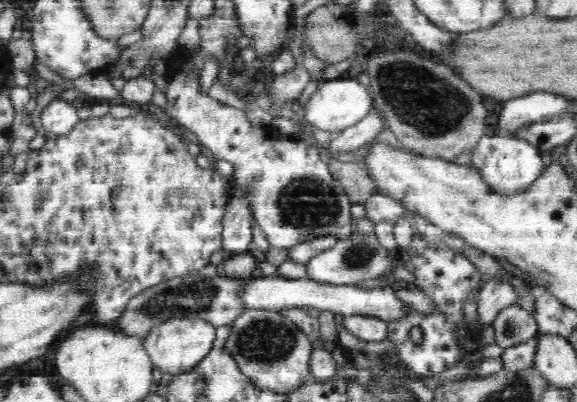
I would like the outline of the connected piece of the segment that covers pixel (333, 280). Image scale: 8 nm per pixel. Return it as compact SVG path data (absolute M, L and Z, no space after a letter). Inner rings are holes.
M358 230L347 239L340 239L339 244L334 248L308 260L305 264L306 280L330 286L362 287L364 282L379 279L390 272L392 266L399 263L400 255L402 255L401 252L392 254L382 250L375 234L366 234Z

